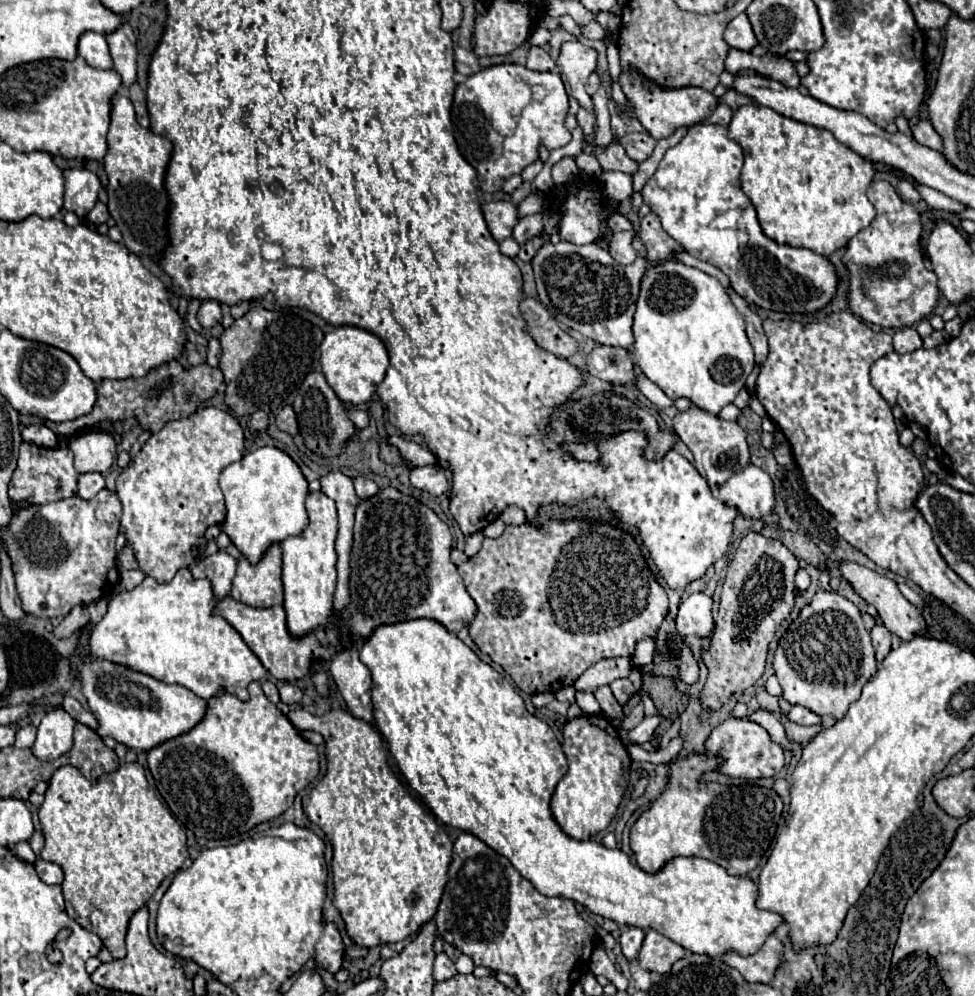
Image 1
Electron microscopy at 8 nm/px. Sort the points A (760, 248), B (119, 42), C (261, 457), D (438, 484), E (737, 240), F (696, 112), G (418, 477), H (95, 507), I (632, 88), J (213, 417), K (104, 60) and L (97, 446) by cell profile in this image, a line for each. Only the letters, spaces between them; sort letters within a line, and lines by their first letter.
A E
B
C
D G
F I
H
J
K
L

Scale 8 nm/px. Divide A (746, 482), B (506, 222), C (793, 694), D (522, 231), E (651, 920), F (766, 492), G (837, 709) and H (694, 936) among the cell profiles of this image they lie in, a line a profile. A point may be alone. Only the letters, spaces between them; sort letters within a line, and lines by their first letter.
A F
B
C G
D
E H

